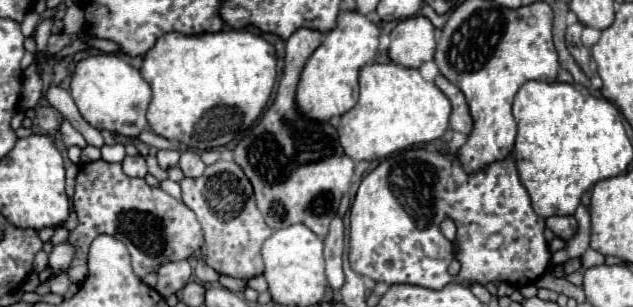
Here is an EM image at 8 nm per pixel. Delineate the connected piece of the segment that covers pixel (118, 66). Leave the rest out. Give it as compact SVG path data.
M94 54L82 58L76 64L70 82L70 96L82 118L96 130L108 130L126 138L138 138L138 134L148 126L146 110L150 94L150 84L118 54Z

